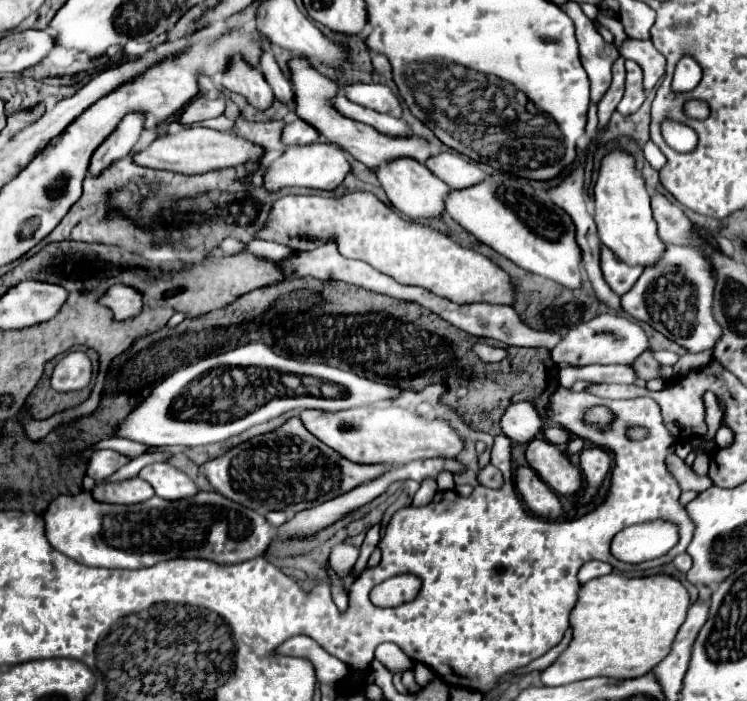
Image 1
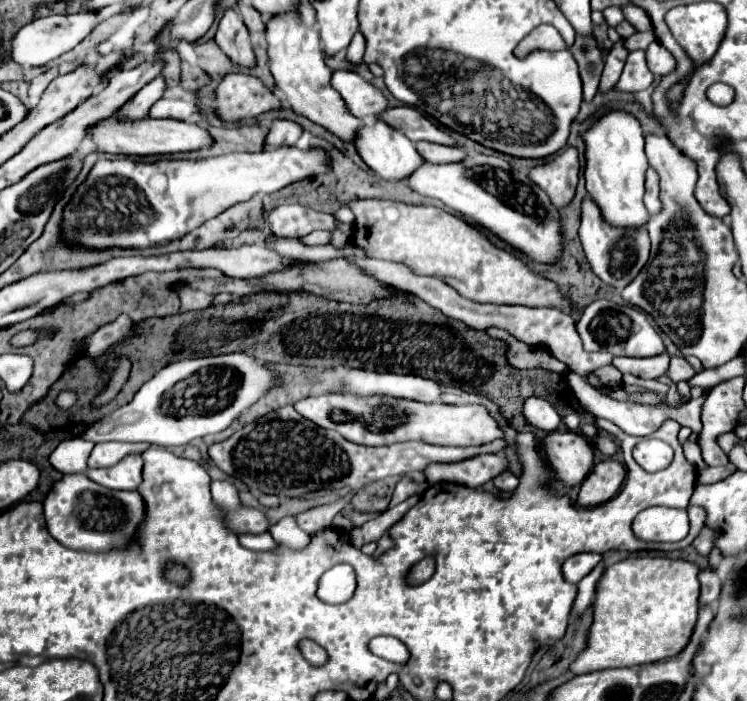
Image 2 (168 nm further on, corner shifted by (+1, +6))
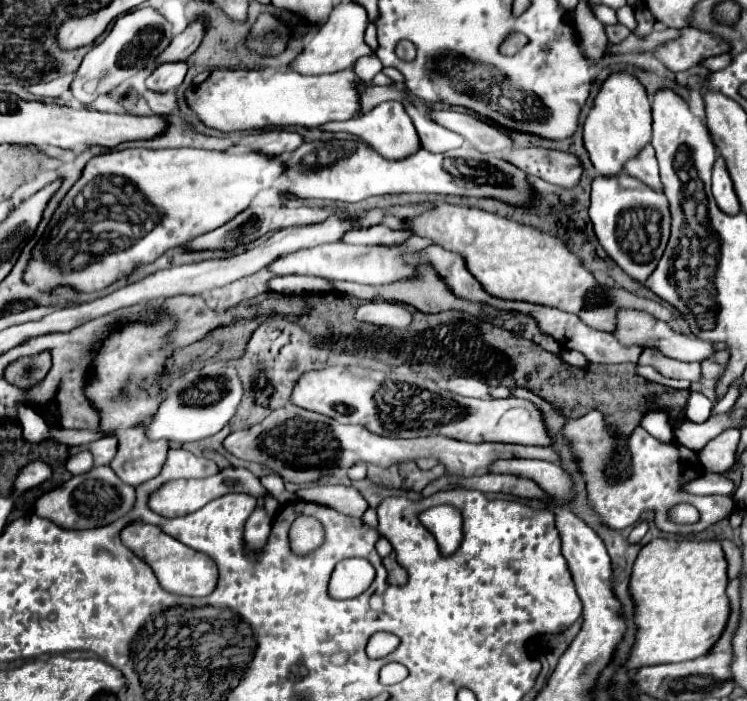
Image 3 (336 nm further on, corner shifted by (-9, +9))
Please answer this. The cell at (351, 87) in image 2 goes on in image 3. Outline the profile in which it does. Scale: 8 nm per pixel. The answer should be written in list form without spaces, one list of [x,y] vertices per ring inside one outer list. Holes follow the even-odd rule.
[[[207,69],[201,71],[185,91],[185,99],[199,121],[221,133],[259,131],[267,127],[319,127],[327,121],[347,121],[359,111],[357,83],[349,71],[307,77],[279,71],[263,77],[253,69]]]

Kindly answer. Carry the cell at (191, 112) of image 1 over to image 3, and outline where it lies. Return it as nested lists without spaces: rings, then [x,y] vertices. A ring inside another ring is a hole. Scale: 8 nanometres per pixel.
[[[145,91],[145,101],[149,105],[149,109],[155,115],[169,115],[173,111],[177,111],[177,97],[173,91],[167,93],[155,93],[155,91]]]

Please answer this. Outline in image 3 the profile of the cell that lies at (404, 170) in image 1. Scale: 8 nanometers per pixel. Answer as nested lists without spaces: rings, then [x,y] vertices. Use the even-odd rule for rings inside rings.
[[[385,101],[385,103],[377,105],[373,111],[361,115],[359,119],[329,122],[320,126],[319,129],[332,133],[355,133],[357,137],[361,137],[363,141],[367,141],[385,159],[403,159],[403,157],[407,157],[409,153],[413,153],[419,147],[419,137],[417,137],[415,125],[413,125],[411,117],[407,115],[403,103],[399,103],[399,101]]]

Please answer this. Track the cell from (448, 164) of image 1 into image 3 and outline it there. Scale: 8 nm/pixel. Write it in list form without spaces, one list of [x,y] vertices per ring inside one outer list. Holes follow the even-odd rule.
[[[405,103],[405,107],[407,107],[407,113],[411,115],[411,119],[415,123],[415,129],[419,131],[419,141],[421,141],[423,149],[427,149],[431,153],[445,153],[445,151],[457,149],[465,143],[463,137],[459,137],[457,133],[431,121],[425,113],[415,109],[411,103]]]

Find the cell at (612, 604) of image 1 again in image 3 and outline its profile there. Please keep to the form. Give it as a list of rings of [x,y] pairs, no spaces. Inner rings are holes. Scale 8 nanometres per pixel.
[[[659,537],[647,543],[635,559],[629,585],[637,605],[639,631],[627,669],[677,663],[709,653],[731,613],[727,583],[727,559],[717,539]]]

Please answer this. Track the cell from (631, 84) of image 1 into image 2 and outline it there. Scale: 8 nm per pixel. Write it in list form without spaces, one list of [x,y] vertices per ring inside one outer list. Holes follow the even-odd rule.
[[[637,50],[637,52],[631,52],[627,56],[627,62],[625,62],[625,68],[623,68],[623,74],[615,86],[617,92],[641,92],[645,88],[649,88],[649,84],[653,82],[653,74],[647,70],[647,64],[645,64],[645,52],[643,50]]]

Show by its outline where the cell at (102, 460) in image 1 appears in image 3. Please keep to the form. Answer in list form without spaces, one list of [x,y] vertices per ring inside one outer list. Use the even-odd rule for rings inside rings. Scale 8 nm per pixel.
[[[101,437],[99,441],[93,441],[91,445],[75,445],[69,447],[69,455],[77,455],[81,451],[89,451],[93,453],[93,461],[95,465],[109,465],[111,457],[115,457],[117,453],[117,439],[115,437]]]

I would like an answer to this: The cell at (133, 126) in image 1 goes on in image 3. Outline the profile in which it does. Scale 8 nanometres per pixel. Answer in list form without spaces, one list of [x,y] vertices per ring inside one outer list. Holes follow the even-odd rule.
[[[177,61],[177,63],[161,63],[153,75],[147,79],[147,89],[165,93],[169,89],[177,89],[183,83],[183,77],[187,73],[187,61]]]

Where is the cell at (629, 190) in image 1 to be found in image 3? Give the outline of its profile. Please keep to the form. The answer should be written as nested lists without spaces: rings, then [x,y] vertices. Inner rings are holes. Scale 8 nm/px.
[[[611,73],[593,99],[593,107],[583,123],[583,145],[591,163],[601,175],[617,175],[623,163],[651,141],[651,101],[645,87],[629,73]]]

